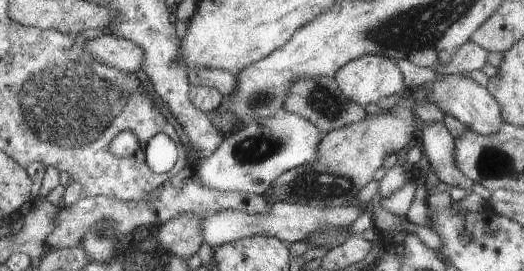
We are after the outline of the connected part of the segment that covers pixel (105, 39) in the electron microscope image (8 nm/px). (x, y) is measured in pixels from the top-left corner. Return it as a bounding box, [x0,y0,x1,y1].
[85,32,143,72]

